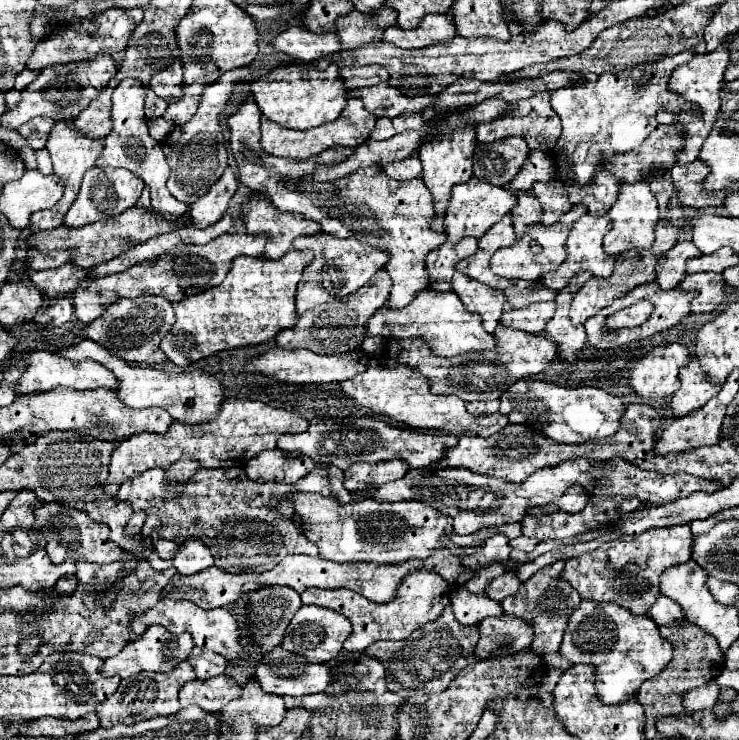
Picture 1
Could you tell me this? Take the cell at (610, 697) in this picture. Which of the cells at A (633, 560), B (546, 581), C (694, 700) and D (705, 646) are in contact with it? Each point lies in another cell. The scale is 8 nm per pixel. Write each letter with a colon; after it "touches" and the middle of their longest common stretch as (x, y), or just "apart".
A: touches (618, 604)
B: touches (563, 635)
C: apart
D: touches (665, 666)

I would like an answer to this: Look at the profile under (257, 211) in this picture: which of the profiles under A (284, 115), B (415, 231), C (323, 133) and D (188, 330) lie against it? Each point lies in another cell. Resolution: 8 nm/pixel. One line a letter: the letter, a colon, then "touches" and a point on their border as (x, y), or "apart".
A: apart
B: touches (296, 212)
C: apart
D: touches (277, 258)

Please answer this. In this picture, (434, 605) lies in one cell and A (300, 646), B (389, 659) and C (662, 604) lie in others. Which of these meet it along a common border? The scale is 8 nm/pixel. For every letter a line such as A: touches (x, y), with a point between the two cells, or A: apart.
A: touches (336, 612)
B: touches (407, 636)
C: apart

